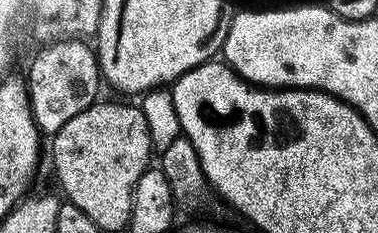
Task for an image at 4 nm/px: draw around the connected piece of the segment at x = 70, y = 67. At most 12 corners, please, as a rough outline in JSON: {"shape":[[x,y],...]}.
{"shape":[[53,40],[27,73],[29,107],[52,136],[98,101],[97,51]]}

